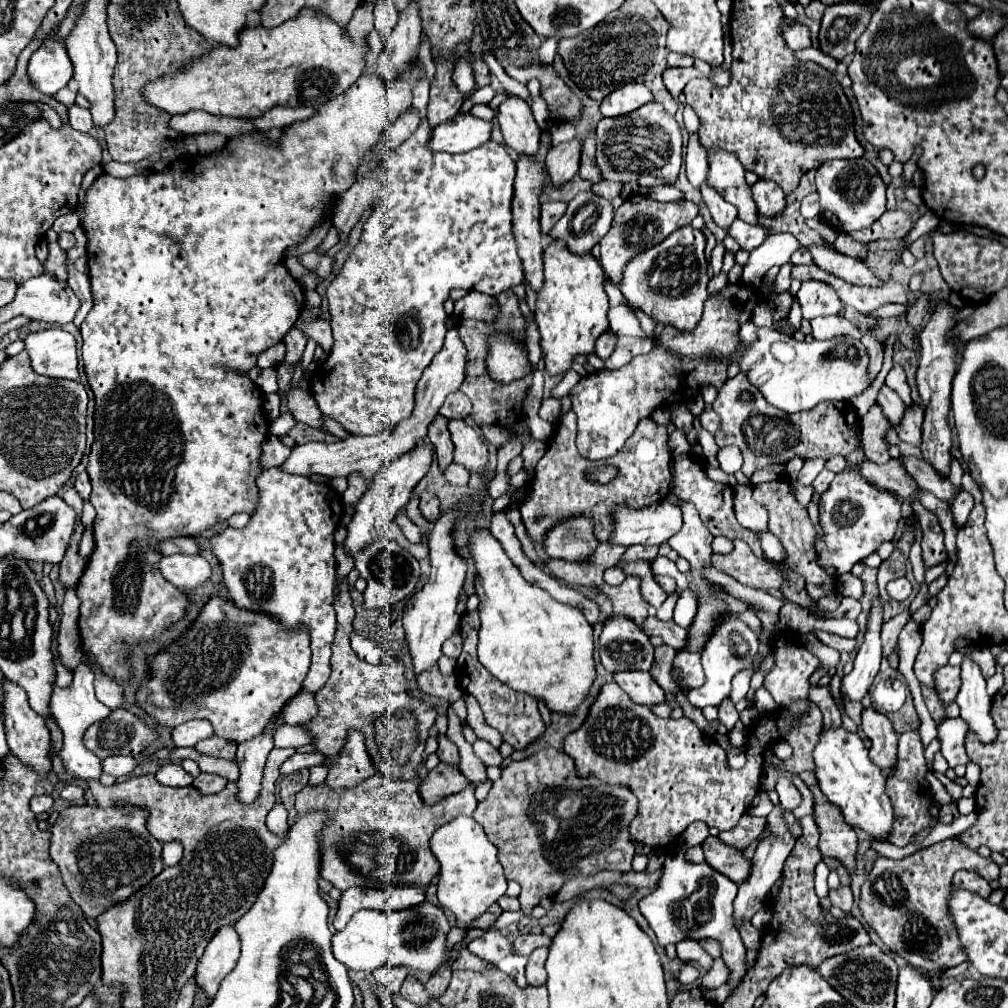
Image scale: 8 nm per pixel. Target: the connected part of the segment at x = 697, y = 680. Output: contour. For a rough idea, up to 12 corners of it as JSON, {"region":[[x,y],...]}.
{"region":[[679,652],[673,664],[683,674],[683,684],[703,684],[701,656]]}

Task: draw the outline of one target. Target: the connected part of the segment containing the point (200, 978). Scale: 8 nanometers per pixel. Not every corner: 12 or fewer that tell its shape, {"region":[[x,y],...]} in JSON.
{"region":[[235,924],[215,934],[195,978],[209,1000],[239,958]]}

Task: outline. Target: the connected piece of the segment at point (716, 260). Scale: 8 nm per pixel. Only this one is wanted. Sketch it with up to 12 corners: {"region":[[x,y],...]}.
{"region":[[719,244],[711,252],[711,268],[721,270],[725,246]]}

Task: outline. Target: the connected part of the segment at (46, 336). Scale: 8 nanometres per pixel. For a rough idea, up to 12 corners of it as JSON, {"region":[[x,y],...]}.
{"region":[[47,328],[25,338],[37,374],[79,378],[75,338]]}

